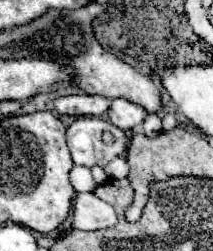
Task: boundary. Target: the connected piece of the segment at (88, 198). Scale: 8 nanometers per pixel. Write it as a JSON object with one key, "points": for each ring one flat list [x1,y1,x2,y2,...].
{"points":[[93,192,77,194,73,206,73,228,79,230,103,230,117,222,115,210,97,198]]}

